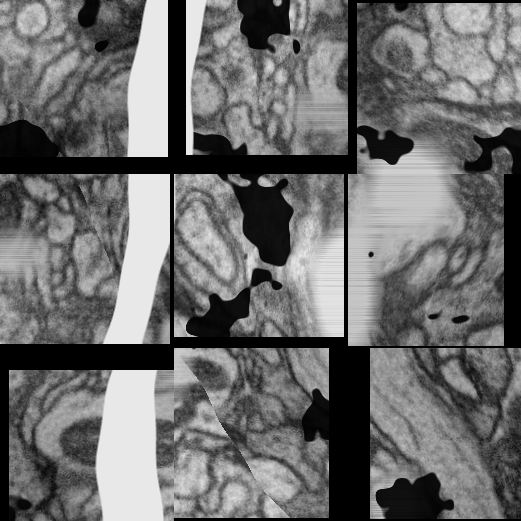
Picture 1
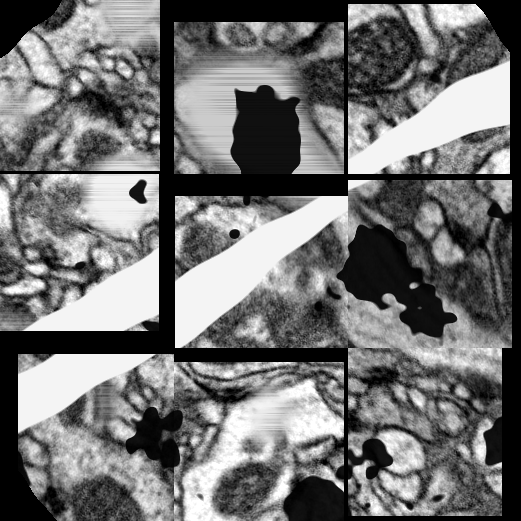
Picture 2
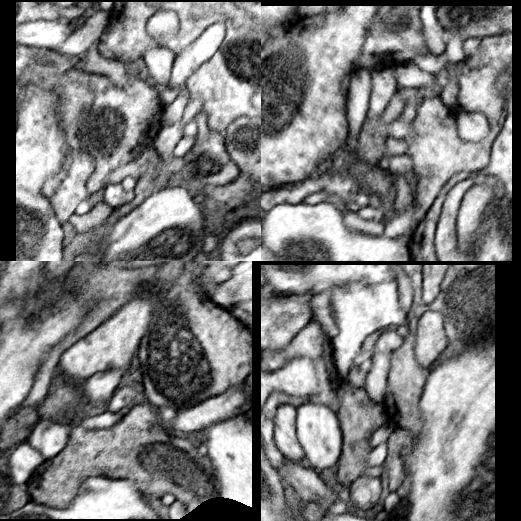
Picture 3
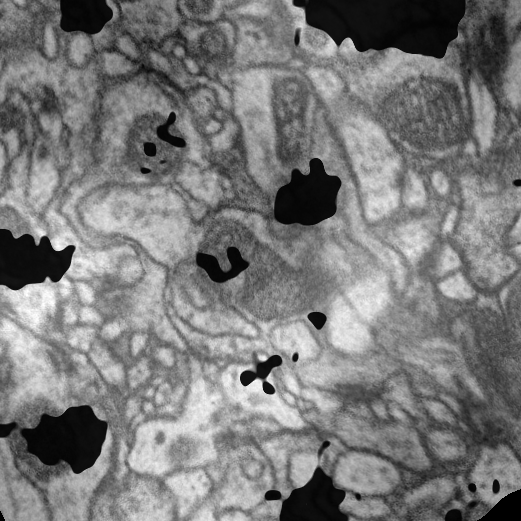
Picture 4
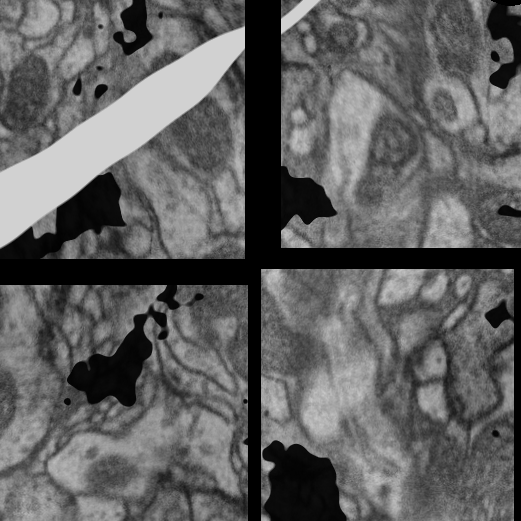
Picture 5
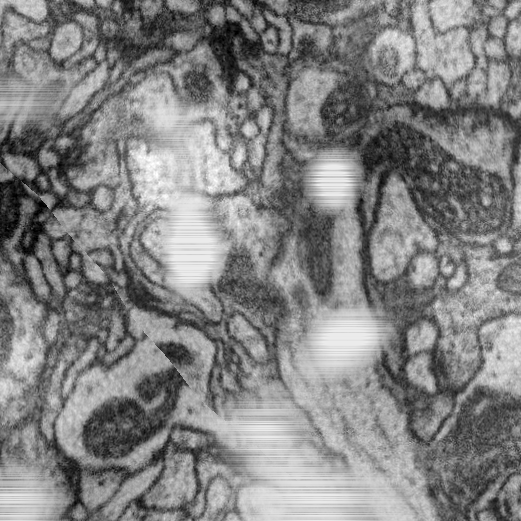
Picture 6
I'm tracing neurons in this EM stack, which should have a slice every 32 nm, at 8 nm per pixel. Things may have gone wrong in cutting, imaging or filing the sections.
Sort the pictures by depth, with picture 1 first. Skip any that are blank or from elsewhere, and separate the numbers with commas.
1, 6, 2, 3, 5, 4

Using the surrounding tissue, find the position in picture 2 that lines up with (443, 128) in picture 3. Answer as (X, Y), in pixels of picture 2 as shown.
(163, 363)

